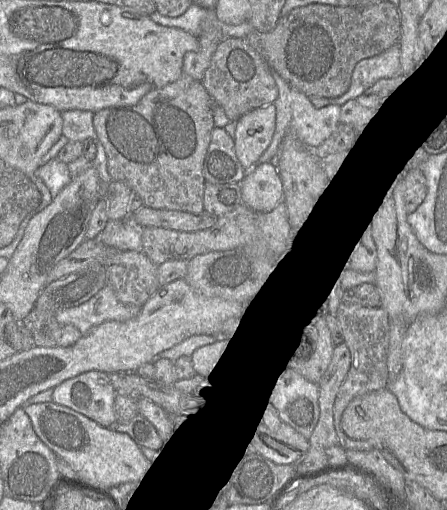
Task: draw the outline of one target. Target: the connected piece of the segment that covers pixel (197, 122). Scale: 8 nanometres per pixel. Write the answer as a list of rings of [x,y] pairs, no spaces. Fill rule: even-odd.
[[[187,74],[162,88],[153,89],[134,106],[110,107],[94,114],[93,125],[107,156],[111,180],[121,181],[138,195],[145,207],[202,214],[205,178],[203,163],[215,128],[213,102],[202,81]]]

